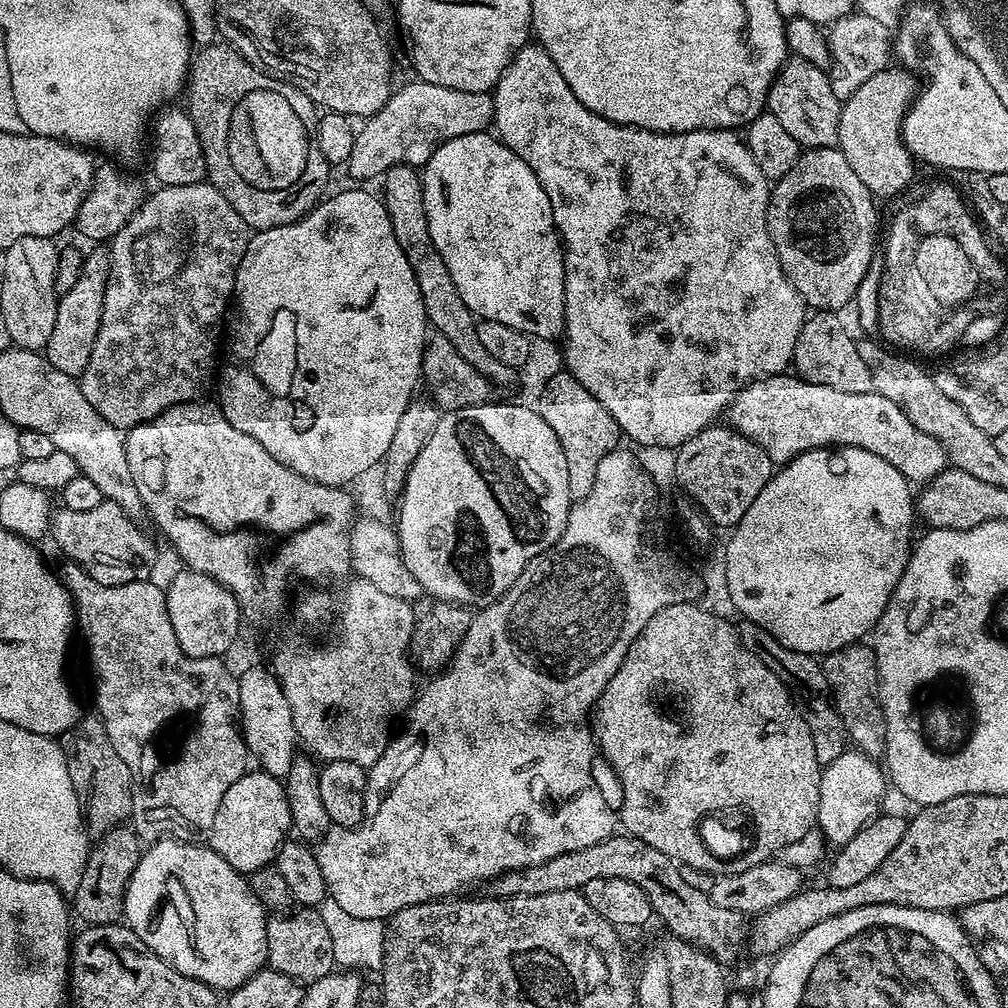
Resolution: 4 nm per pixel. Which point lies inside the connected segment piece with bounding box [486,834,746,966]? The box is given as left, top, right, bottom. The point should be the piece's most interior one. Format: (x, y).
(691, 914)

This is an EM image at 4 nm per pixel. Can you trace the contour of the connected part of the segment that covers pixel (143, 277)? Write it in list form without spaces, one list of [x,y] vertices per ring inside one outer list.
[[[207,182],[187,184],[186,186],[169,184],[157,187],[157,189],[153,196],[151,193],[141,203],[138,211],[125,222],[122,230],[118,230],[118,234],[110,241],[112,261],[102,306],[102,322],[98,326],[98,338],[94,338],[90,362],[78,380],[86,402],[90,402],[90,406],[94,406],[94,410],[98,410],[102,419],[121,430],[144,424],[156,416],[161,416],[167,408],[172,408],[175,404],[187,404],[199,397],[196,395],[203,390],[204,383],[207,382],[208,375],[212,372],[212,359],[216,356],[216,339],[220,336],[220,319],[224,316],[224,307],[227,304],[229,307],[230,301],[233,299],[236,290],[236,271],[242,262],[245,250],[248,249],[250,239],[247,222],[241,218],[238,210],[234,210],[234,206],[230,206],[230,202],[226,202],[226,198],[222,198],[222,194],[213,184]]]

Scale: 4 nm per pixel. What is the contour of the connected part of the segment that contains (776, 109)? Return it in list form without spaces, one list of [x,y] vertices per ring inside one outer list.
[[[789,55],[768,90],[767,111],[778,118],[801,146],[801,149],[835,148],[840,142],[840,109],[842,101],[831,90],[829,73],[823,68],[806,62],[806,58]]]

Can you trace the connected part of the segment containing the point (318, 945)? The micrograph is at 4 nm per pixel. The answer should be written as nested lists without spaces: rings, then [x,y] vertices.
[[[300,906],[287,914],[273,915],[268,921],[266,938],[267,967],[300,981],[301,985],[307,986],[318,978],[326,978],[337,967],[330,933],[315,907]]]

